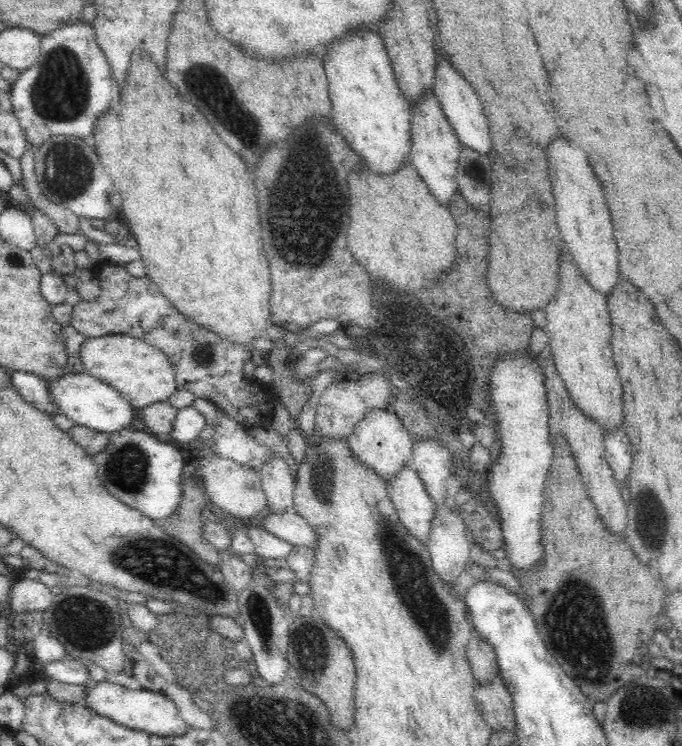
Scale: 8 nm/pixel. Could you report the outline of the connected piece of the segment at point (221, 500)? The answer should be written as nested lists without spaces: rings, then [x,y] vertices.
[[[222,455],[202,456],[198,474],[202,475],[208,502],[219,514],[246,521],[252,519],[267,505],[267,498],[261,484],[261,473],[252,467],[238,464]]]

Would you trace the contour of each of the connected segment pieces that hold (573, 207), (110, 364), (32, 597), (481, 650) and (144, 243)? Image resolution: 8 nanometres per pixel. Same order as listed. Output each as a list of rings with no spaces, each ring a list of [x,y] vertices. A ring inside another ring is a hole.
[[[562,136],[548,144],[546,160],[562,244],[570,251],[570,256],[590,286],[602,294],[608,294],[618,278],[618,248],[612,234],[608,206],[604,204],[602,186],[588,162],[588,156],[580,148],[572,148]]]
[[[130,335],[88,337],[82,344],[79,359],[89,375],[120,392],[134,408],[164,402],[177,390],[176,374],[168,356],[145,340]]]
[[[18,574],[10,590],[10,613],[45,611],[53,601],[55,590],[44,585],[39,579],[25,579]]]
[[[473,630],[467,644],[467,657],[475,683],[487,683],[498,672],[496,651]]]
[[[138,49],[134,51],[130,57],[129,71],[127,72],[125,83],[119,92],[120,100],[116,106],[110,106],[104,114],[97,116],[97,122],[93,128],[92,137],[96,141],[96,152],[99,161],[102,163],[104,170],[110,175],[114,183],[115,190],[119,192],[122,198],[122,212],[126,217],[126,228],[137,240],[140,258],[145,266],[145,276],[152,279],[160,292],[186,317],[194,320],[198,325],[210,329],[232,340],[240,345],[250,345],[255,338],[266,335],[266,330],[272,325],[270,320],[270,306],[268,306],[268,298],[270,298],[270,269],[269,262],[266,260],[266,254],[262,250],[262,228],[260,228],[260,220],[258,220],[258,199],[257,188],[252,178],[254,173],[249,170],[246,161],[228,147],[214,131],[212,125],[208,123],[208,119],[204,117],[204,113],[196,108],[192,102],[188,102],[186,98],[180,98],[180,92],[160,74],[158,65],[154,64],[152,55],[148,51]]]

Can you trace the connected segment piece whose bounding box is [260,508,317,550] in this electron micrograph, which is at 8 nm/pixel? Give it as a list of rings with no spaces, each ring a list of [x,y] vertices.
[[[293,508],[282,514],[265,516],[260,526],[292,546],[312,547],[314,550],[317,545],[312,527]]]

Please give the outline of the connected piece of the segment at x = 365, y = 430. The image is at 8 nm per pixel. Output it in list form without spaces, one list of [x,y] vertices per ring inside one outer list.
[[[370,410],[362,418],[362,422],[354,428],[353,433],[348,436],[348,443],[350,443],[350,451],[354,453],[354,457],[366,467],[374,469],[388,485],[390,479],[401,470],[406,462],[410,462],[413,440],[393,411]]]

